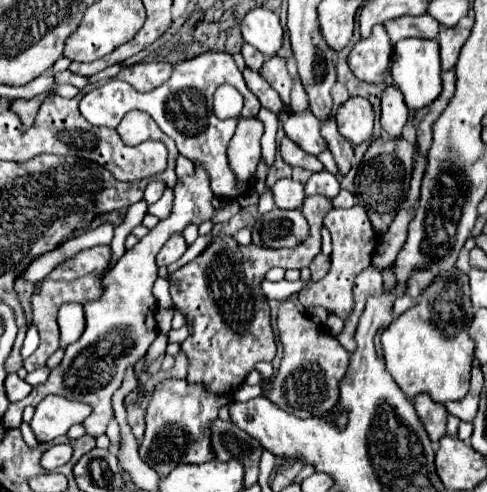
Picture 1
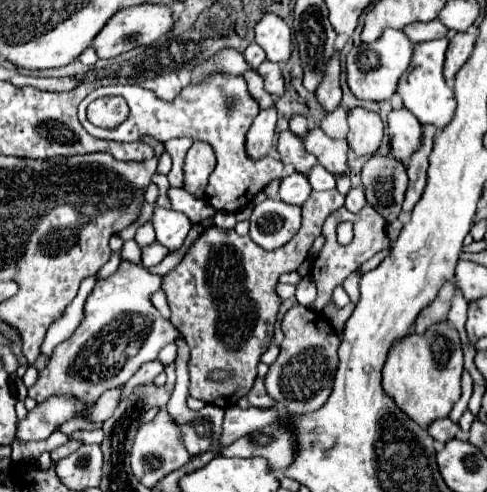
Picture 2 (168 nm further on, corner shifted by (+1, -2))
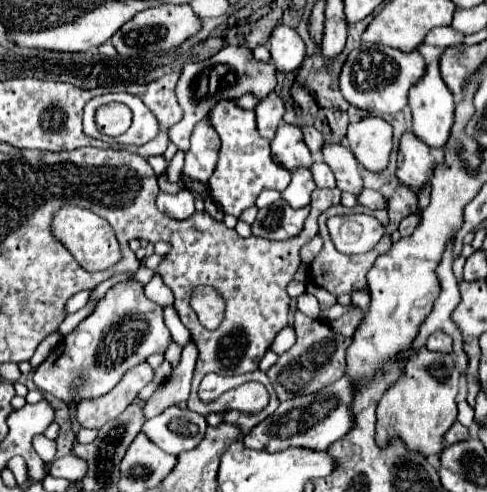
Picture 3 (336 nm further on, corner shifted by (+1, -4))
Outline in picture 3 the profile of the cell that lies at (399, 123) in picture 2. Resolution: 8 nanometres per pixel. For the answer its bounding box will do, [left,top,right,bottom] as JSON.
[397,133,435,193]

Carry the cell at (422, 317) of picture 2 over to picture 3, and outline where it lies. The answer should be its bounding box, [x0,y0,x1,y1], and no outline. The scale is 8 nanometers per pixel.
[427,333,453,353]

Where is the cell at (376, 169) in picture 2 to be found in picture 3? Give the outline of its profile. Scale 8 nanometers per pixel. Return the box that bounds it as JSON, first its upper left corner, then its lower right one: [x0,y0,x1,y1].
[385,187,419,235]

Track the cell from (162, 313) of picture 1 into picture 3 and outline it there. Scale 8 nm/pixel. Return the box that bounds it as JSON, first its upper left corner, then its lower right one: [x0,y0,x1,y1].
[143,273,173,305]

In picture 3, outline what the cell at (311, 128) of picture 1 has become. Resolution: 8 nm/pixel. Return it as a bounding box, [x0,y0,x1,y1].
[323,145,363,195]

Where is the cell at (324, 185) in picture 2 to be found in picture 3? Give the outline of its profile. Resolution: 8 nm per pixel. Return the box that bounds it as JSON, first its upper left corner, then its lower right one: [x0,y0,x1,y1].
[311,163,335,187]

